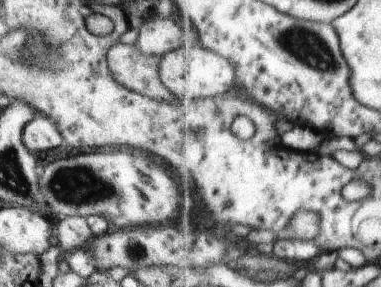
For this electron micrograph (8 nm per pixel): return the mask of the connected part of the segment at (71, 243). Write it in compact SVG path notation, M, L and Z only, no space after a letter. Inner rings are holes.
M66 216L56 224L56 236L60 241L62 251L78 250L93 236L86 219L82 216Z

